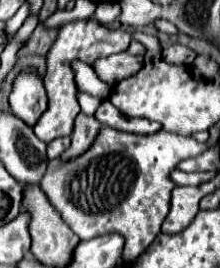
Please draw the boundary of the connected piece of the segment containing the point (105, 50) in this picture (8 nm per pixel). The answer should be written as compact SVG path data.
M77 20L61 26L57 40L53 42L49 54L47 54L47 74L45 74L45 88L49 96L49 108L41 114L37 124L33 126L33 132L39 140L51 142L61 136L69 136L73 130L73 120L79 114L79 104L77 104L77 86L75 86L75 74L71 70L71 60L81 60L85 64L93 64L99 58L111 56L125 52L131 42L131 36L123 30L111 30L95 20Z

